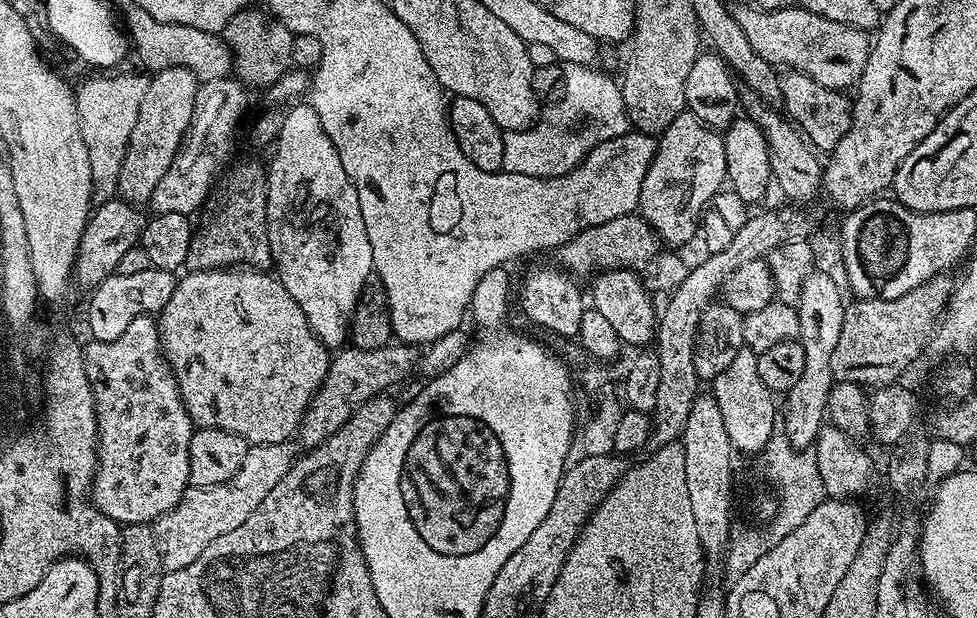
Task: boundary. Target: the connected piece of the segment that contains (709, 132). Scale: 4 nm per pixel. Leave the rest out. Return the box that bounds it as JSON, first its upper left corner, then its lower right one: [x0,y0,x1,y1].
[638,110,727,248]

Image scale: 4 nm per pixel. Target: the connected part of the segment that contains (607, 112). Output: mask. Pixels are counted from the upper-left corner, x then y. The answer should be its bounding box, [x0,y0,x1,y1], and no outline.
[503,62,629,177]

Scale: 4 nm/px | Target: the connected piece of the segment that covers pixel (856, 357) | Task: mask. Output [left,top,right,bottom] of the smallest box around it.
[830,274,954,386]

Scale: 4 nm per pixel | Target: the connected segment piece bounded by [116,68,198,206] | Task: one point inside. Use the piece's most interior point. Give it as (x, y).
(163, 119)

